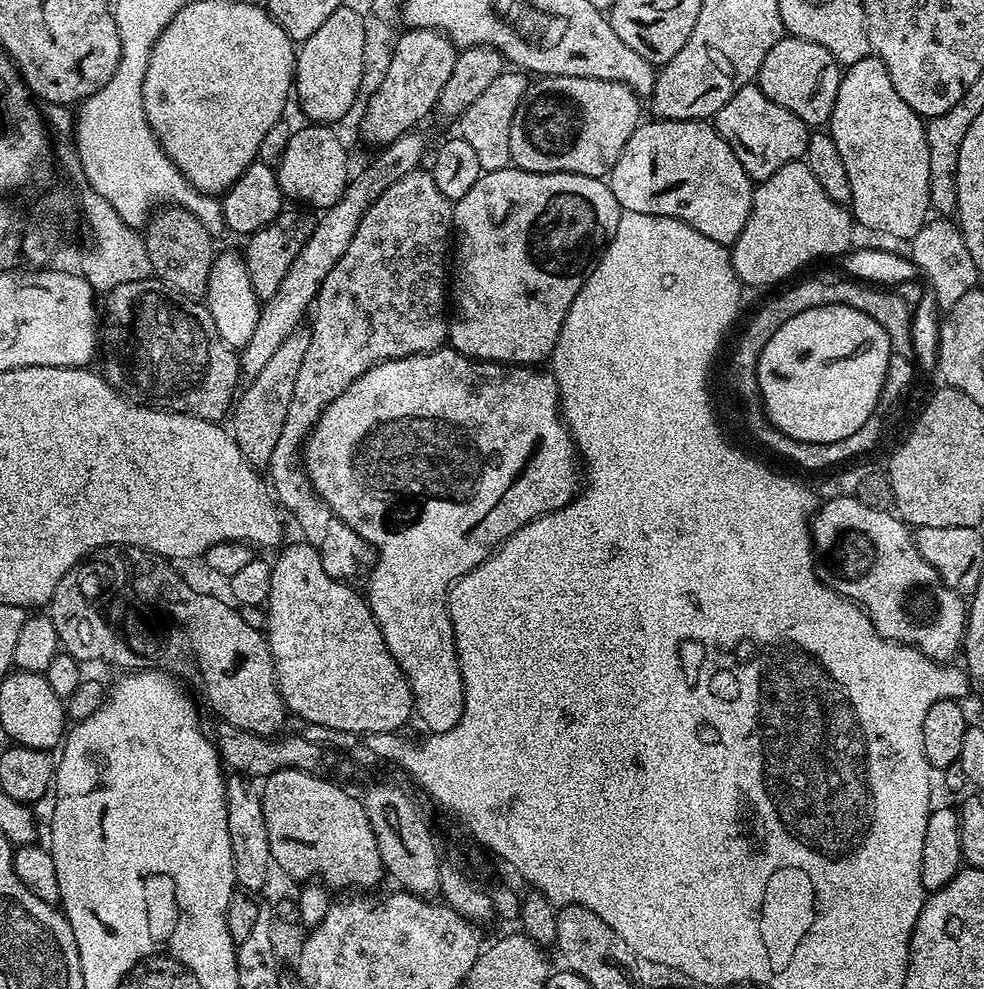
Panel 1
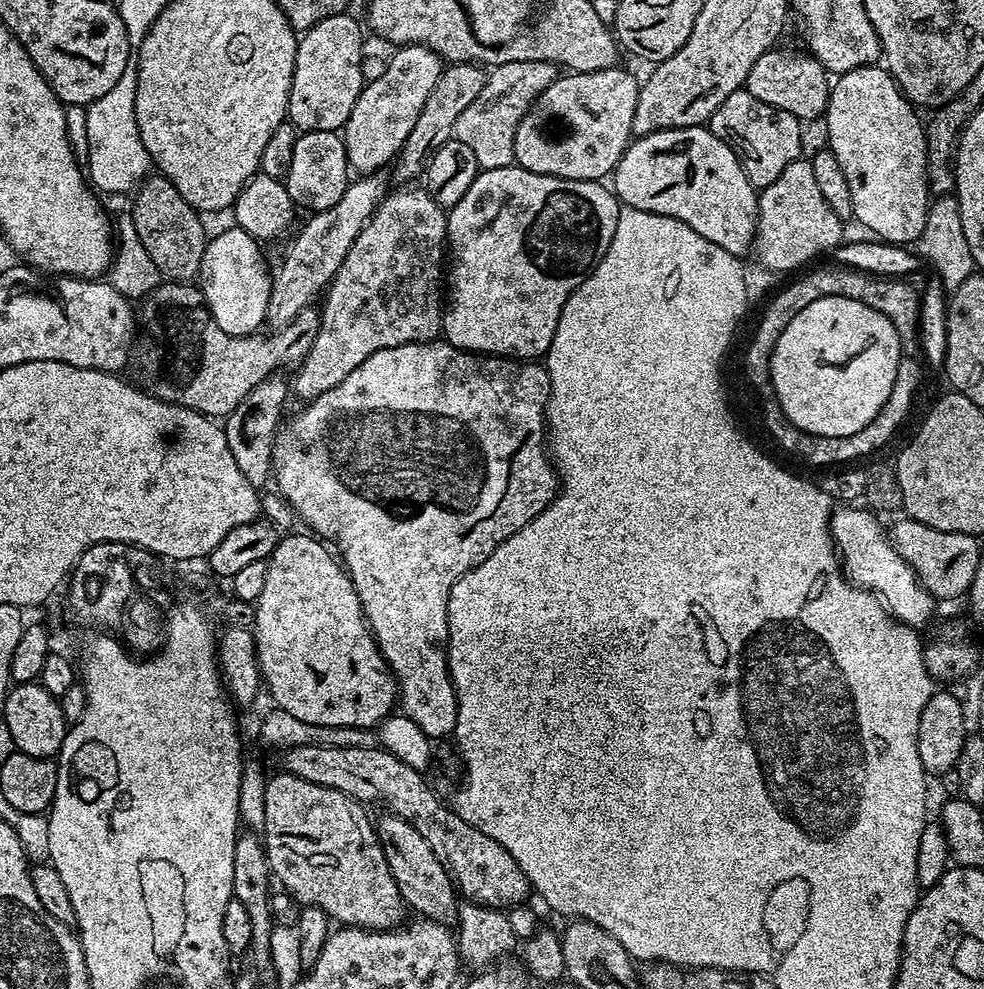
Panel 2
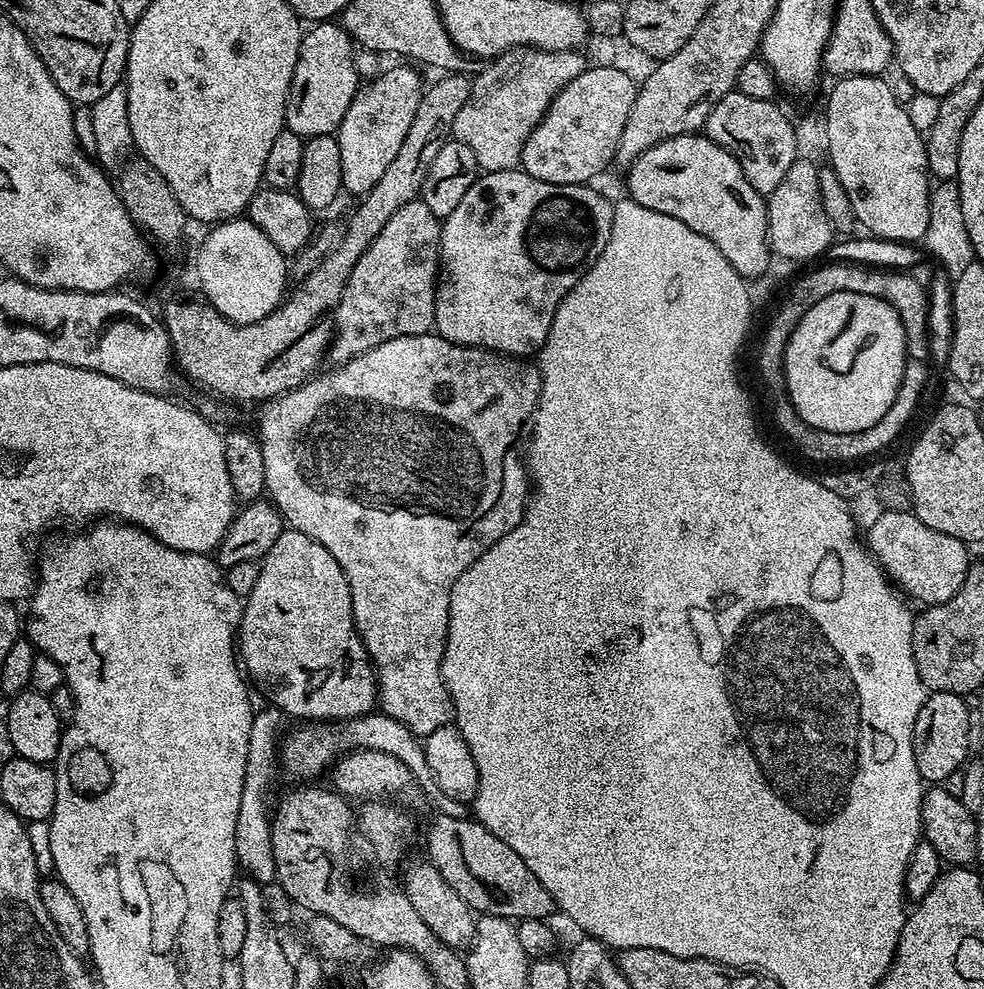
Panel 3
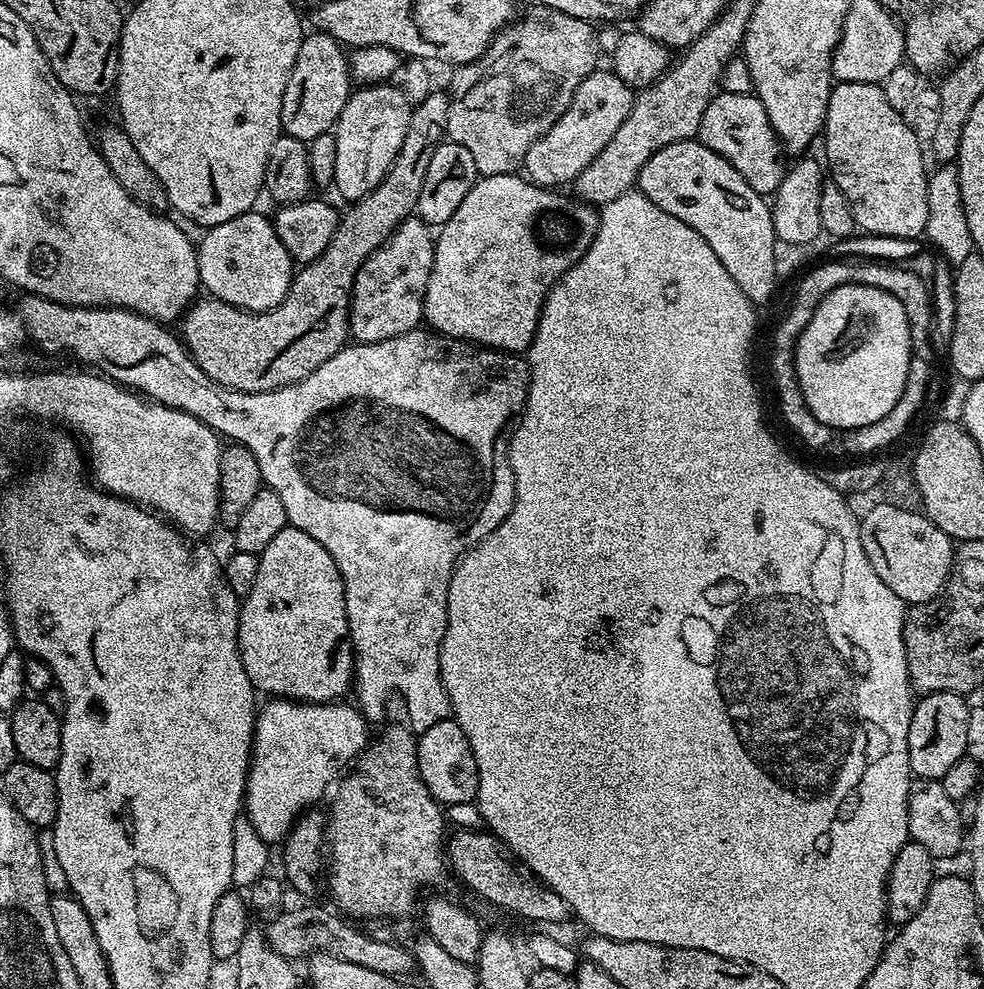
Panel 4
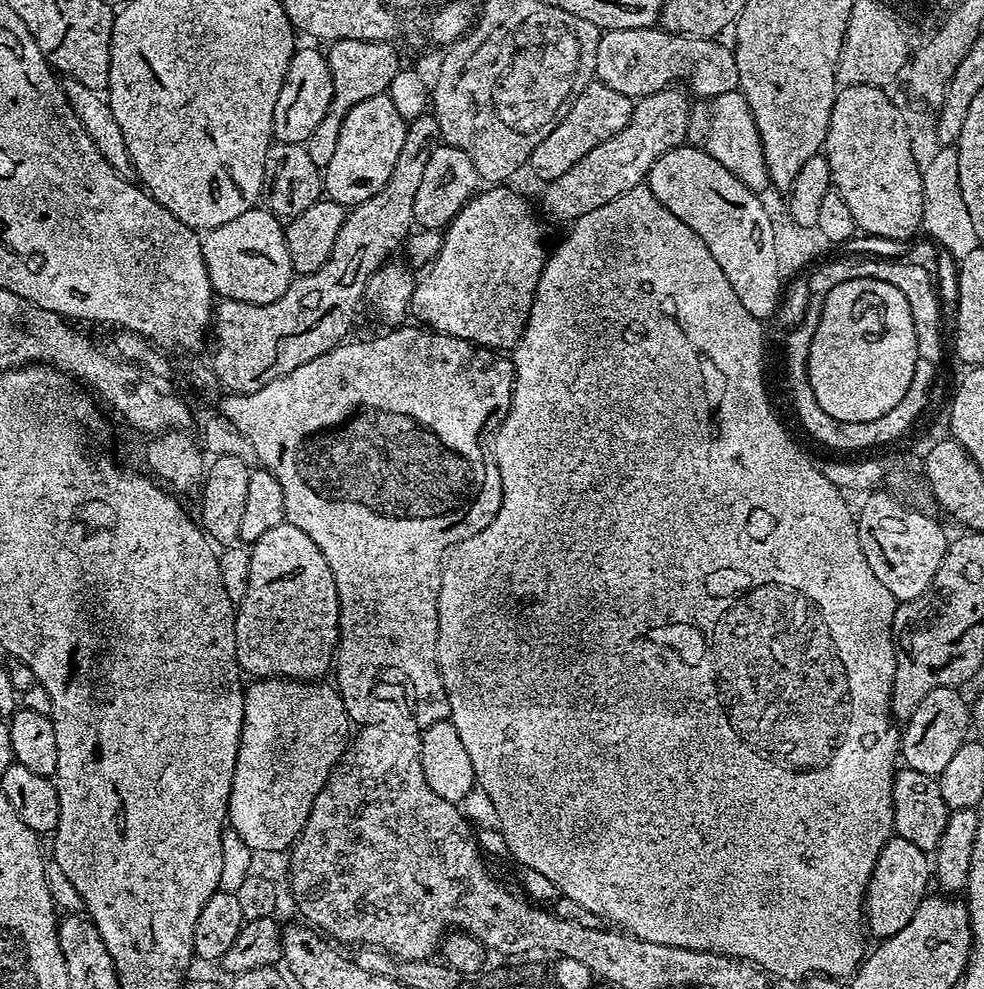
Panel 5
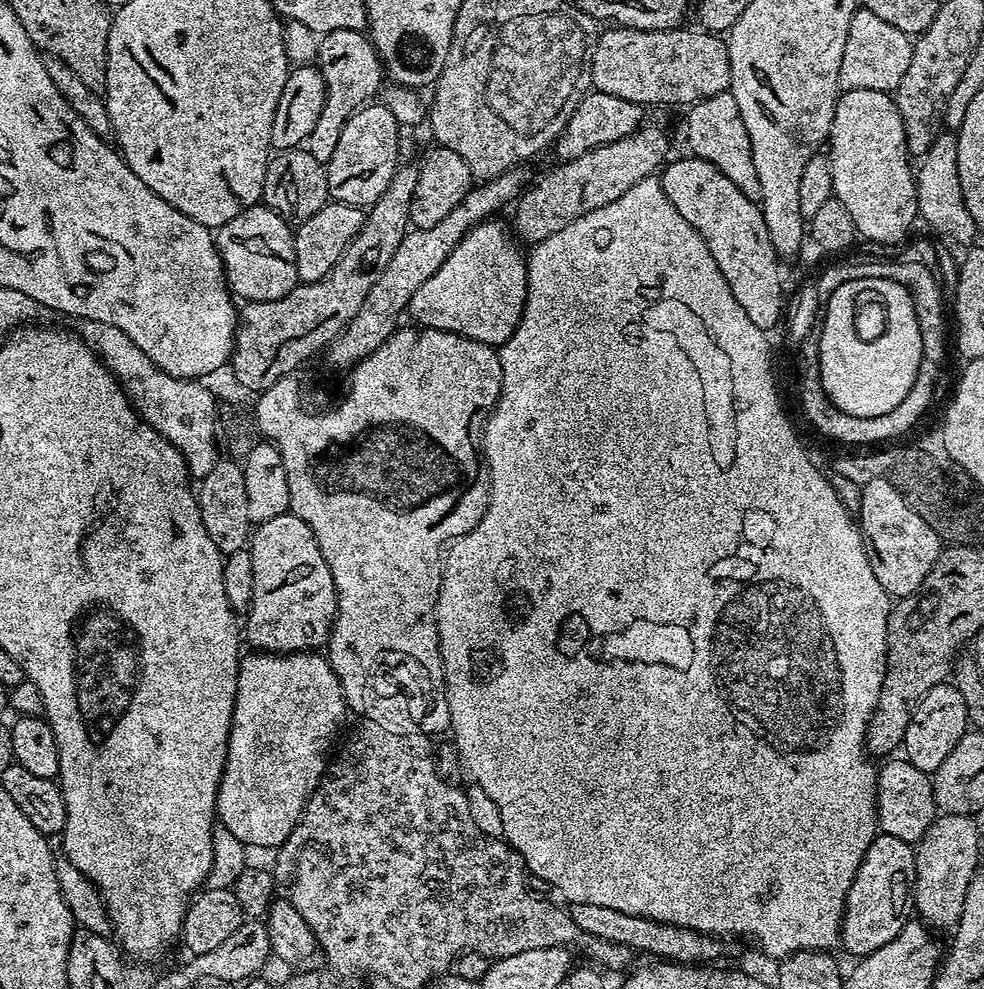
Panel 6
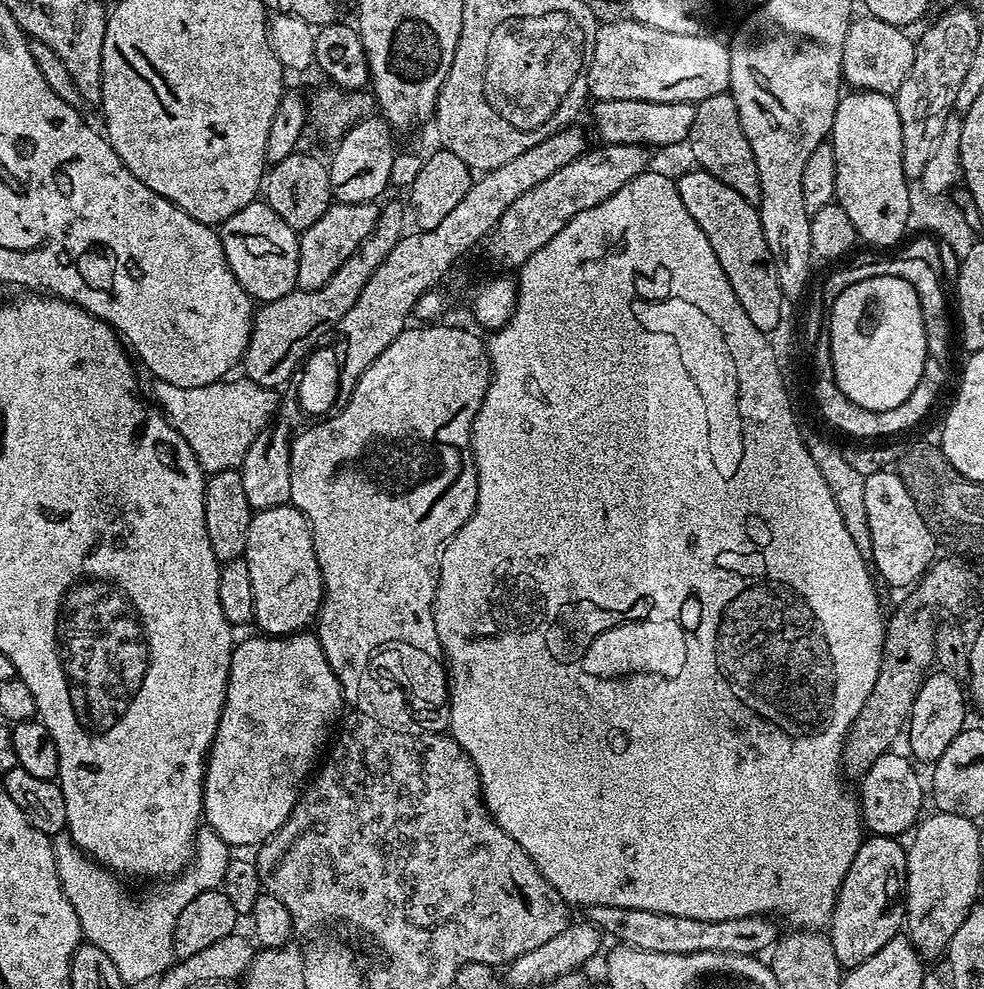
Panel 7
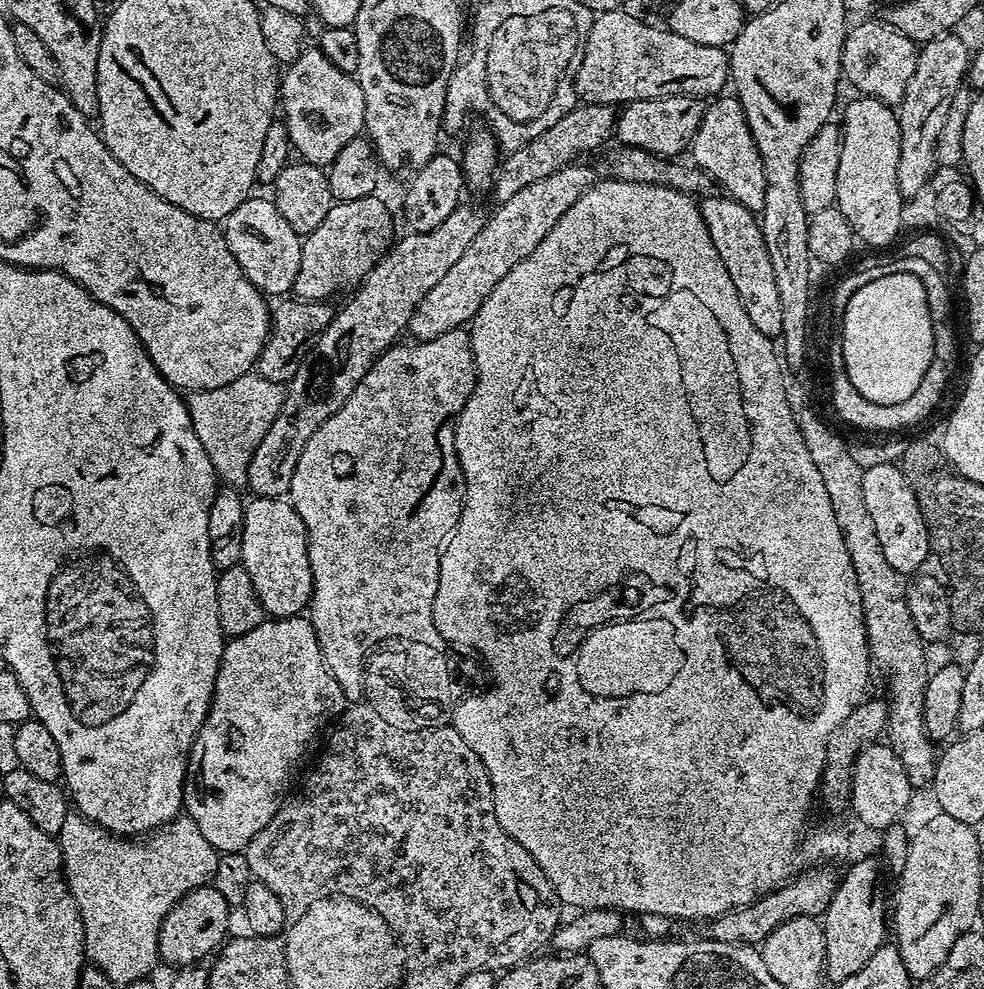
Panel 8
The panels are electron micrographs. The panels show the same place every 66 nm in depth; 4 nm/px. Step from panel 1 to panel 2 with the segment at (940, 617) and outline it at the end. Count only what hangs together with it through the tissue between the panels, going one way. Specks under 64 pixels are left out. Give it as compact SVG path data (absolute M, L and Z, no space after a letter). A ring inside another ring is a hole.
M840 506L832 513L832 539L836 541L844 575L856 587L875 592L899 623L923 629L923 624L938 607L937 601L921 586L915 570L898 554L886 528L875 520L877 517L867 507L856 507L860 506Z

